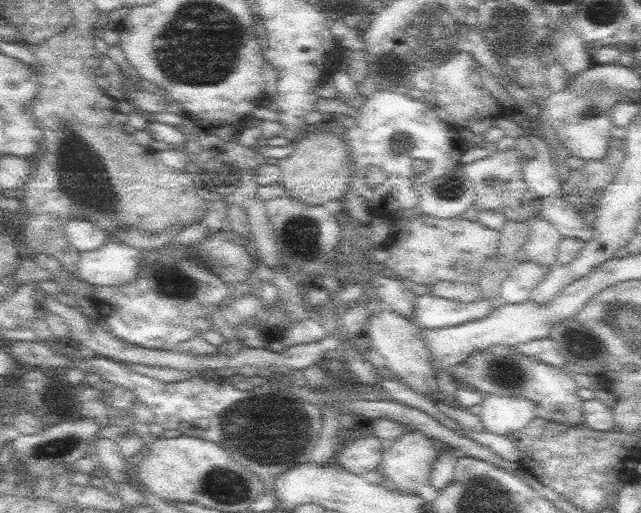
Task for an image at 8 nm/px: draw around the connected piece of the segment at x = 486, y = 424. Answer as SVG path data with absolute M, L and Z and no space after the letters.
M490 394L480 407L480 429L507 437L528 427L536 418L536 404L532 404L532 400L526 400L526 397Z

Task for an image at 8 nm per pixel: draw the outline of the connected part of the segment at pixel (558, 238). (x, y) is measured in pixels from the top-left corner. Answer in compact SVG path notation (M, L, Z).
M541 214L526 220L530 234L522 245L524 259L542 266L555 266L557 254L562 242L562 233Z

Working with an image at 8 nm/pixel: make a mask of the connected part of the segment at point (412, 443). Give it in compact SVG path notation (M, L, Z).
M407 429L392 446L386 449L382 463L376 469L383 472L390 489L399 490L401 493L418 494L424 486L431 485L431 472L438 456L440 450L434 447L432 437L428 437L424 432Z

